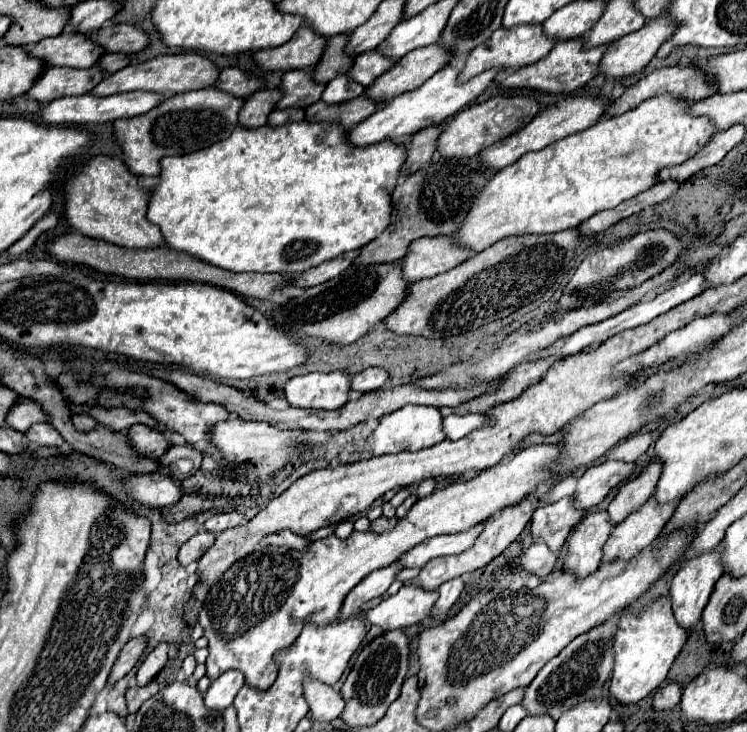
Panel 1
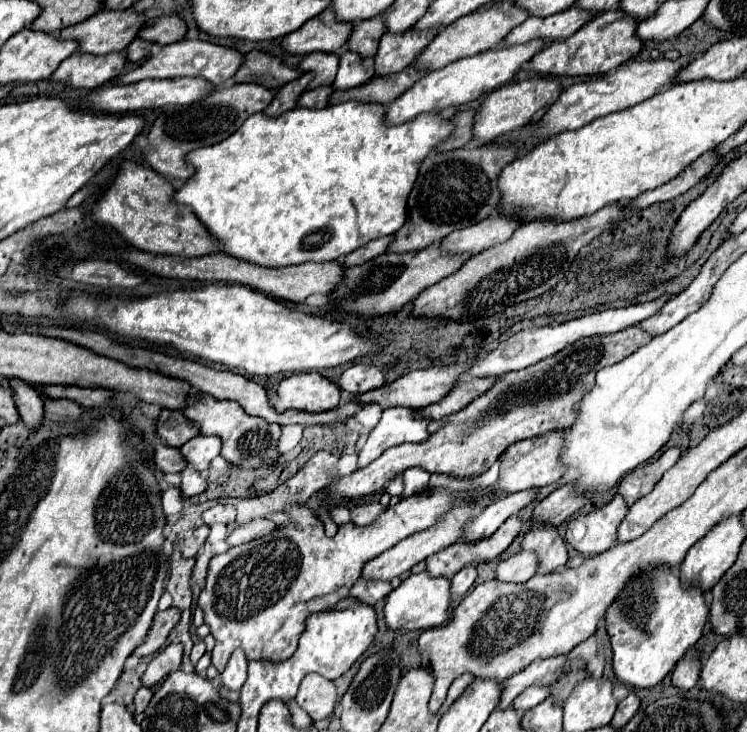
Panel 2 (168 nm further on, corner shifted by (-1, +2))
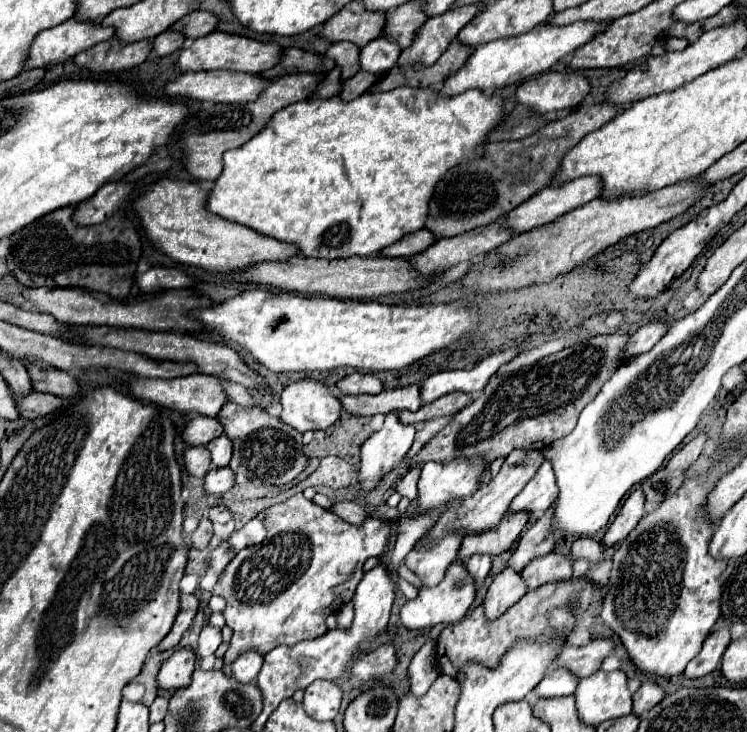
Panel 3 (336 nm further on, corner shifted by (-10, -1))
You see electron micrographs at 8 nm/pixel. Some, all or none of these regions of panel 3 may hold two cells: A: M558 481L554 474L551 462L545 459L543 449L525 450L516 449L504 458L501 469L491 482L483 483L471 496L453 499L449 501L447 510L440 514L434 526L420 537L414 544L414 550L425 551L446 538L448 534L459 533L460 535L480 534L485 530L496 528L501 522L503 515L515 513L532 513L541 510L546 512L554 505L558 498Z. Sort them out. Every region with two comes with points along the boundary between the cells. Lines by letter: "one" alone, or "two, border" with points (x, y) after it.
A: two, border (544, 458), (530, 480), (510, 502), (507, 513)

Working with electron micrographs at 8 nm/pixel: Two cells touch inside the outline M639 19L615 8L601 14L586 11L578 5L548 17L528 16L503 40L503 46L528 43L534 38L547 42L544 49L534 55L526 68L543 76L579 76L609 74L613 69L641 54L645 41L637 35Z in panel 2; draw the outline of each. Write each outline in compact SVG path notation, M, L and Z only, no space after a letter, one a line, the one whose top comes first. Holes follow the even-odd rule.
M578 5L548 17L528 16L526 21L514 28L503 40L503 46L528 43L534 38L542 38L547 44L570 37L597 14L586 11Z
M615 8L597 14L577 33L565 39L558 39L544 46L526 64L526 68L543 76L579 76L609 74L613 69L641 54L645 41L637 35L639 19L632 18L625 11Z

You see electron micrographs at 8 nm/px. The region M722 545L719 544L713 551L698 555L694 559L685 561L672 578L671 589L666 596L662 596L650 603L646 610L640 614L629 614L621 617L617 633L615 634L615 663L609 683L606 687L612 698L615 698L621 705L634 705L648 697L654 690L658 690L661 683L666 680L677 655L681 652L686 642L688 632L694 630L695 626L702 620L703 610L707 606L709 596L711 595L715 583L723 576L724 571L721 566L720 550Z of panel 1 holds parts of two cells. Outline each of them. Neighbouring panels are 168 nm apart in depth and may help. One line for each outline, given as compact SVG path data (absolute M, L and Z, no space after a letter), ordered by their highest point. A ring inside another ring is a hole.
M719 544L713 551L685 561L672 578L671 589L669 589L667 596L670 599L670 605L676 622L679 627L682 627L687 632L694 630L695 626L702 620L703 610L705 606L707 606L715 583L717 583L717 580L724 574L720 558L721 549L722 545Z
M662 596L650 603L640 614L621 617L615 634L615 663L606 687L612 698L621 705L634 705L658 690L666 680L677 655L686 642L688 632L676 622L669 597Z

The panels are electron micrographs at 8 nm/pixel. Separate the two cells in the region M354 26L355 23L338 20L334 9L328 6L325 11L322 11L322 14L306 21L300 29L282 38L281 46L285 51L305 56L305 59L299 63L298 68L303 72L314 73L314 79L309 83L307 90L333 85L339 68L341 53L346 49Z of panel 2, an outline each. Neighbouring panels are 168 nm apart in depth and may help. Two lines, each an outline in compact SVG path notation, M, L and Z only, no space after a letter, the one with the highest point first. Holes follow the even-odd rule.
M328 6L322 14L306 21L300 29L285 35L281 46L288 53L308 55L314 52L342 53L345 51L355 23L338 20Z
M314 52L305 55L298 68L303 72L314 73L314 79L309 83L307 90L316 87L333 85L340 62L341 53Z

